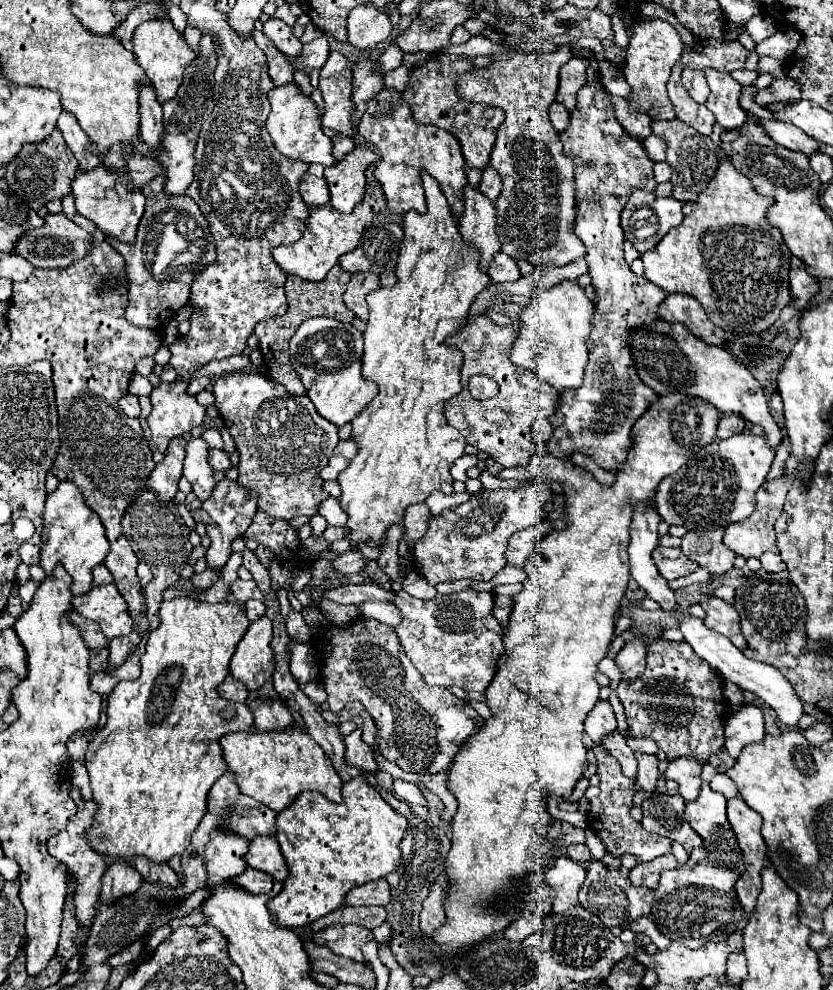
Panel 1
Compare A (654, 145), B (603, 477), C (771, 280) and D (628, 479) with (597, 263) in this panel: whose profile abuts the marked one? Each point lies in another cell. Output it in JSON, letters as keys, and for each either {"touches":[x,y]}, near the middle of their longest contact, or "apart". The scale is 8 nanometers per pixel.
{"A":{"touches":[646,152]},"B":{"touches":[593,459]},"C":{"touches":[655,284]},"D":{"touches":[632,434]}}

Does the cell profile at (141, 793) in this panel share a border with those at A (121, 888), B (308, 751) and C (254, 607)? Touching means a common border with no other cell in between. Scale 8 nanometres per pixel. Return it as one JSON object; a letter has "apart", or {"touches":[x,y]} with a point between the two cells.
{"A":{"touches":[121,860]},"B":{"touches":[221,746]},"C":{"touches":[245,614]}}

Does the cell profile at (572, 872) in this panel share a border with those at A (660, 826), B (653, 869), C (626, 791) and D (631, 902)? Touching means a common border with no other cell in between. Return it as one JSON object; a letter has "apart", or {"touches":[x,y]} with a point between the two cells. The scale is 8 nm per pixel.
{"A":"apart","B":"apart","C":"apart","D":{"touches":[581,886]}}

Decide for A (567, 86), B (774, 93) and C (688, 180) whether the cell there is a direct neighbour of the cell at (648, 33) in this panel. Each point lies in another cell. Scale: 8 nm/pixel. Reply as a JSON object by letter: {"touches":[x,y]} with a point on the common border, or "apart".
{"A":"apart","B":"apart","C":{"touches":[664,119]}}

